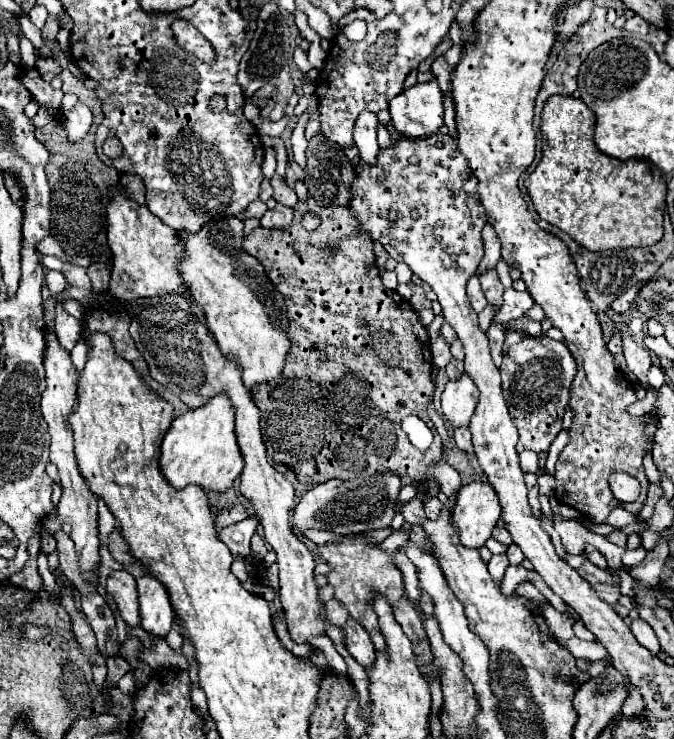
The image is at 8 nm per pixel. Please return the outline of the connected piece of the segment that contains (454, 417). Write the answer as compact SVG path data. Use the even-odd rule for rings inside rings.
M464 372L458 380L448 380L442 392L442 412L452 428L468 426L478 404L478 388Z

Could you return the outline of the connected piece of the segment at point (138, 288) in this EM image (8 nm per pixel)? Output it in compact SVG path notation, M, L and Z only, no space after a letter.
M116 190L112 194L112 204L108 206L108 244L112 250L114 270L110 276L110 292L120 300L136 300L136 298L150 298L150 296L188 296L188 288L182 282L182 276L178 272L178 264L184 256L182 240L178 240L178 232L168 228L160 218L156 218L152 212L148 212L146 206L138 206L126 198L122 190Z

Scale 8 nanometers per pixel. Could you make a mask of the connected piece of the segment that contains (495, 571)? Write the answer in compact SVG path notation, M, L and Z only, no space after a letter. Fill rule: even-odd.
M494 554L488 562L488 570L490 570L490 576L498 582L502 582L502 576L504 576L504 570L508 568L508 556L506 554Z

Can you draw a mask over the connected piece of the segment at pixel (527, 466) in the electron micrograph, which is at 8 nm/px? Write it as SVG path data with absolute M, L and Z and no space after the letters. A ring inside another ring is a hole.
M522 452L520 454L520 464L522 464L522 472L530 472L536 474L538 472L538 454L536 452Z

